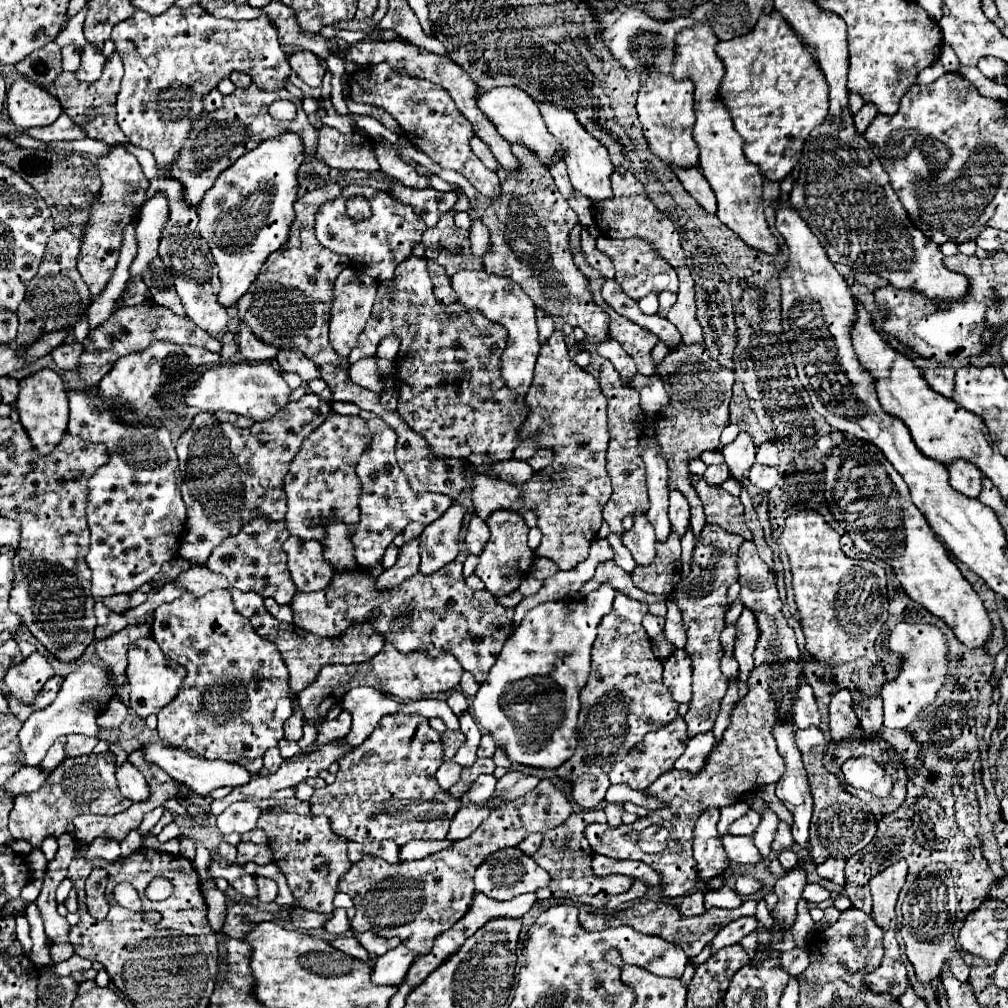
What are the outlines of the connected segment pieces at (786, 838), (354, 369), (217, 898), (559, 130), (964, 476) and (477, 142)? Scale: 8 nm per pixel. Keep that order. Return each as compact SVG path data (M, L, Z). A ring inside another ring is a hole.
M779 822L777 834L775 834L775 840L773 840L771 848L773 848L775 852L781 852L781 850L791 848L793 844L795 844L795 840L793 840L793 836L791 836L791 828L787 826L787 822Z
M369 356L369 358L355 362L349 368L349 376L355 384L373 392L383 392L385 388L385 376L377 368L377 356Z
M211 880L203 882L203 888L205 888L205 894L207 894L205 900L207 900L207 906L209 906L209 926L211 926L213 932L219 932L221 926L225 924L225 908L227 908L225 894L219 892Z
M539 102L537 106L539 106L541 114L543 114L547 130L567 150L567 156L565 156L567 162L565 164L567 164L573 188L577 192L581 192L585 198L589 198L591 202L611 200L613 198L611 170L615 170L615 168L613 168L611 160L609 160L607 148L601 142L597 142L583 126L579 126L579 122L577 122L577 118L575 118L575 114L571 110L559 110L559 106L553 104L553 102Z
M953 462L949 466L949 474L951 474L951 486L957 492L961 492L961 494L965 494L969 498L979 498L981 488L983 488L981 470L977 470L969 462Z
M477 136L471 138L471 150L473 150L473 154L475 154L487 168L491 168L491 170L497 168L497 160L495 160L495 156L491 154L489 146L487 146L481 138L477 138Z

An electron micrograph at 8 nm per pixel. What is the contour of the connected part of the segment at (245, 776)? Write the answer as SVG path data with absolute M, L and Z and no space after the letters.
M163 742L143 744L141 750L145 752L145 758L147 758L149 764L157 764L163 772L167 772L171 778L187 784L199 796L207 796L211 790L221 788L221 786L231 786L231 788L243 786L243 784L247 784L251 780L249 772L239 764L231 764L231 762L223 762L223 760L203 760L203 758L191 756L189 752L183 752L179 748L169 748Z

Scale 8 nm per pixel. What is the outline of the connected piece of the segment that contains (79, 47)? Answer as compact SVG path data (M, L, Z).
M83 8L77 16L73 16L67 26L61 30L61 34L55 38L55 42L65 48L69 44L75 46L77 52L83 52L83 46L87 46L87 40L83 36L83 20L85 20L85 14L87 14L87 8Z

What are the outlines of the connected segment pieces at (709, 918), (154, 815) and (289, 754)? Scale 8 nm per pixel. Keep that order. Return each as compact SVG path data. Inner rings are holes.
M637 900L637 902L633 902L631 908L621 910L621 912L615 912L613 916L609 916L609 922L615 922L615 926L627 924L627 926L631 926L633 930L639 930L641 934L659 936L659 938L663 938L663 940L675 944L675 946L681 946L683 952L691 958L691 956L697 956L697 954L715 938L715 934L717 934L723 926L727 926L729 922L733 922L735 918L741 918L741 916L755 916L755 908L757 908L757 902L747 900L747 902L743 902L739 908L733 908L733 910L711 908L711 910L707 910L707 912L701 914L701 916L683 918L675 906L663 904L663 902Z
M159 806L159 808L155 808L153 812L149 812L145 818L143 818L143 822L139 824L139 828L137 828L137 832L141 834L141 836L145 836L157 822L159 822L159 818L161 818L161 814L163 814L163 806Z
M285 738L279 742L279 750L281 750L283 760L289 760L289 758L293 758L293 756L297 756L301 752L301 748L299 748L297 742L289 742Z

